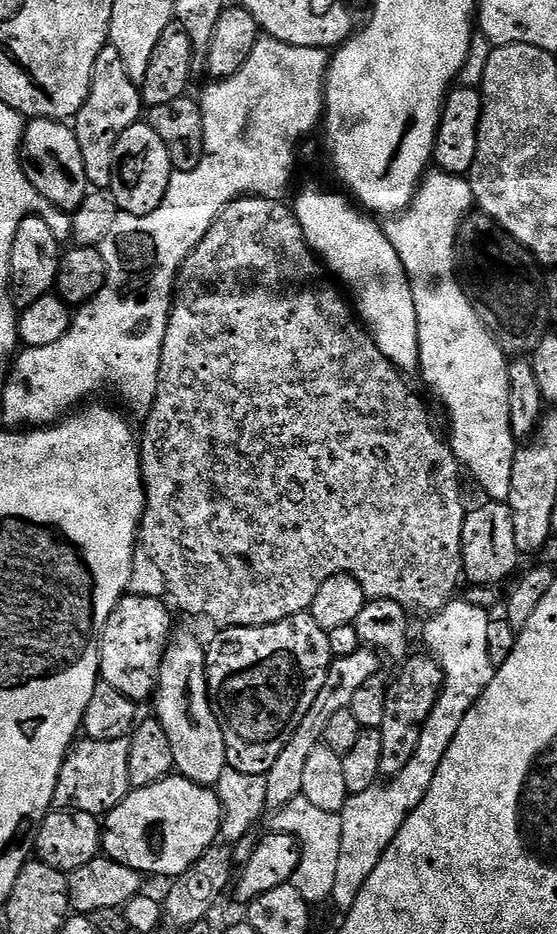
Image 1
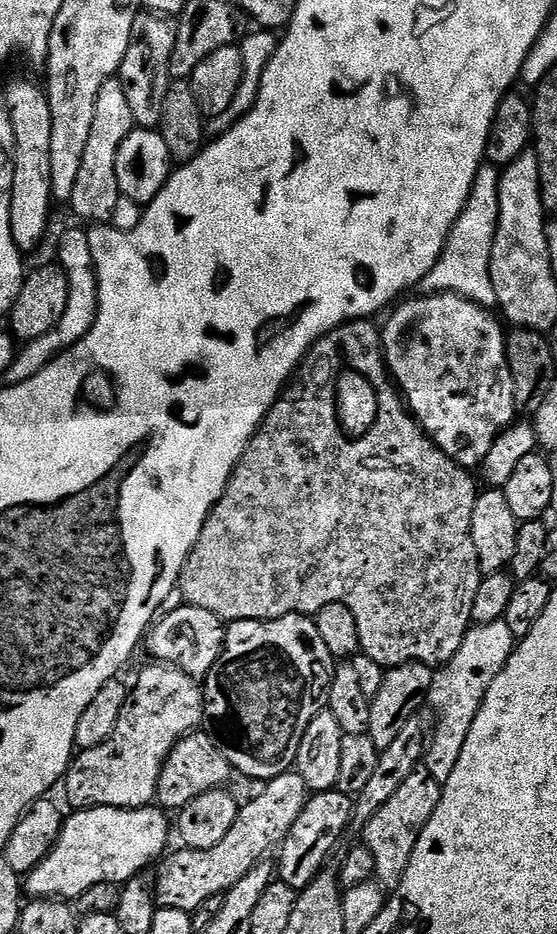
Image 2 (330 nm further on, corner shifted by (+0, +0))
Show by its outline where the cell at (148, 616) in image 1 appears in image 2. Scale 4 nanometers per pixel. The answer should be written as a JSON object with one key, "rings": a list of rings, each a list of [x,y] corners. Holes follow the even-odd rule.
{"rings":[[[191,606],[179,607],[173,612],[165,611],[153,623],[146,636],[146,648],[148,644],[157,661],[173,664],[176,668],[181,668],[187,676],[203,678],[208,675],[214,662],[218,662],[220,651],[224,649],[225,621],[210,614],[210,610]]]}

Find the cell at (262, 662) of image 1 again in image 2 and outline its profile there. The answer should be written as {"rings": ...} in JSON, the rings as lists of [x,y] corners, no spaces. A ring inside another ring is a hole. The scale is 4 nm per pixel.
{"rings":[[[304,614],[283,616],[277,620],[234,620],[227,625],[224,649],[218,662],[203,677],[204,720],[222,754],[241,777],[273,780],[289,771],[298,758],[302,734],[328,703],[328,687],[337,661],[326,650],[326,642],[318,634],[315,619]]]}

